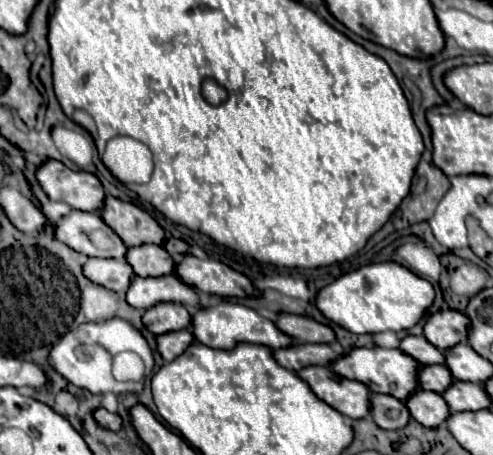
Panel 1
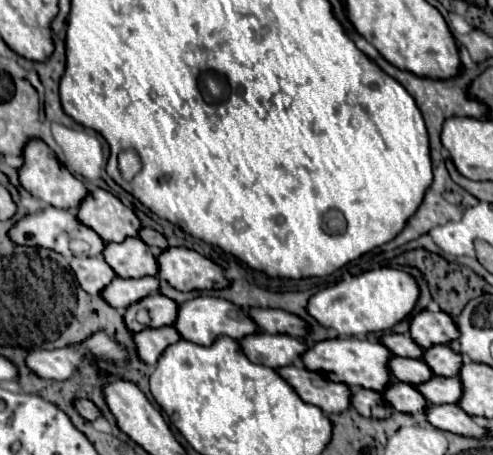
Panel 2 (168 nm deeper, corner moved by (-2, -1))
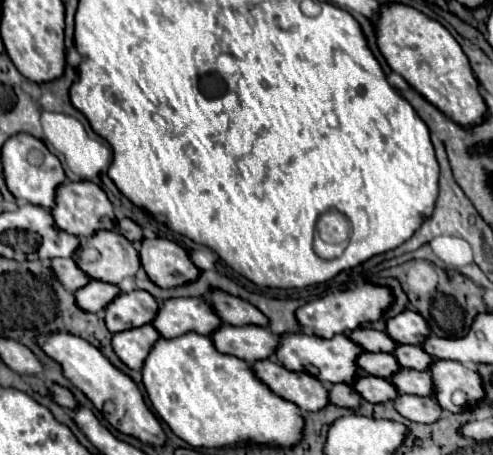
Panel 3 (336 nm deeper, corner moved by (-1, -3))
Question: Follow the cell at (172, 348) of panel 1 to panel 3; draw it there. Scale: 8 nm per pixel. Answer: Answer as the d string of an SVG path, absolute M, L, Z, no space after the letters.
M151 324L123 330L111 336L111 348L119 360L131 370L141 370L143 360L147 358L153 342L157 340L157 330Z

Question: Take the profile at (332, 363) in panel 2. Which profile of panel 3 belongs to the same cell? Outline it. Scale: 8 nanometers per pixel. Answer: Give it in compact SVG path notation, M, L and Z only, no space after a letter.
M283 334L279 346L275 348L275 356L277 360L291 372L305 372L321 382L345 382L351 384L357 376L357 364L353 364L353 360L357 360L357 352L363 352L361 348L357 348L357 344L353 344L347 336L337 334L331 340L319 338L319 336L307 336L307 334Z

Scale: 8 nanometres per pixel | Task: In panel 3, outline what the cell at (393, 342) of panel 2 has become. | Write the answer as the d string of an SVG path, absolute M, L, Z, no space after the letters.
M355 328L347 332L347 338L351 338L355 344L359 344L367 352L393 352L397 344L385 336L385 332L373 330L373 328Z

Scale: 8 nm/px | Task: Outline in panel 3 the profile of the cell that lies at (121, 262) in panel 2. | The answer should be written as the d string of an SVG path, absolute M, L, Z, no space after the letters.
M97 230L91 238L81 240L73 258L89 278L109 284L133 278L141 268L133 244L113 230Z

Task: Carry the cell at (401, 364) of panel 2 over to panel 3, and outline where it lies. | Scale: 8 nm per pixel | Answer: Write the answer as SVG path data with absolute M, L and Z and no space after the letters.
M361 352L357 356L357 366L359 370L379 378L389 378L399 368L397 360L393 360L393 354L387 352Z

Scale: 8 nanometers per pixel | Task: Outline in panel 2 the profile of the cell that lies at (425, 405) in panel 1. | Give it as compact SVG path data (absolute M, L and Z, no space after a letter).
M392 382L384 390L384 398L394 410L404 414L422 414L428 408L428 400L418 392L418 388L406 386L404 382Z

